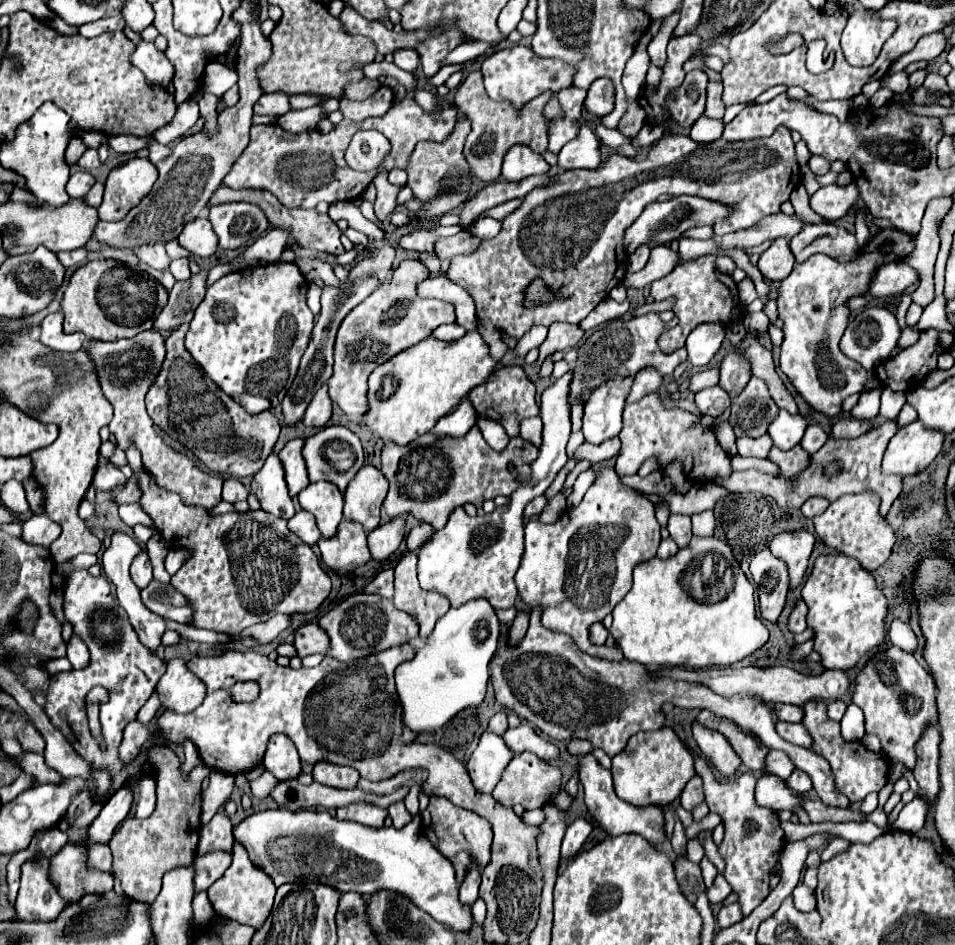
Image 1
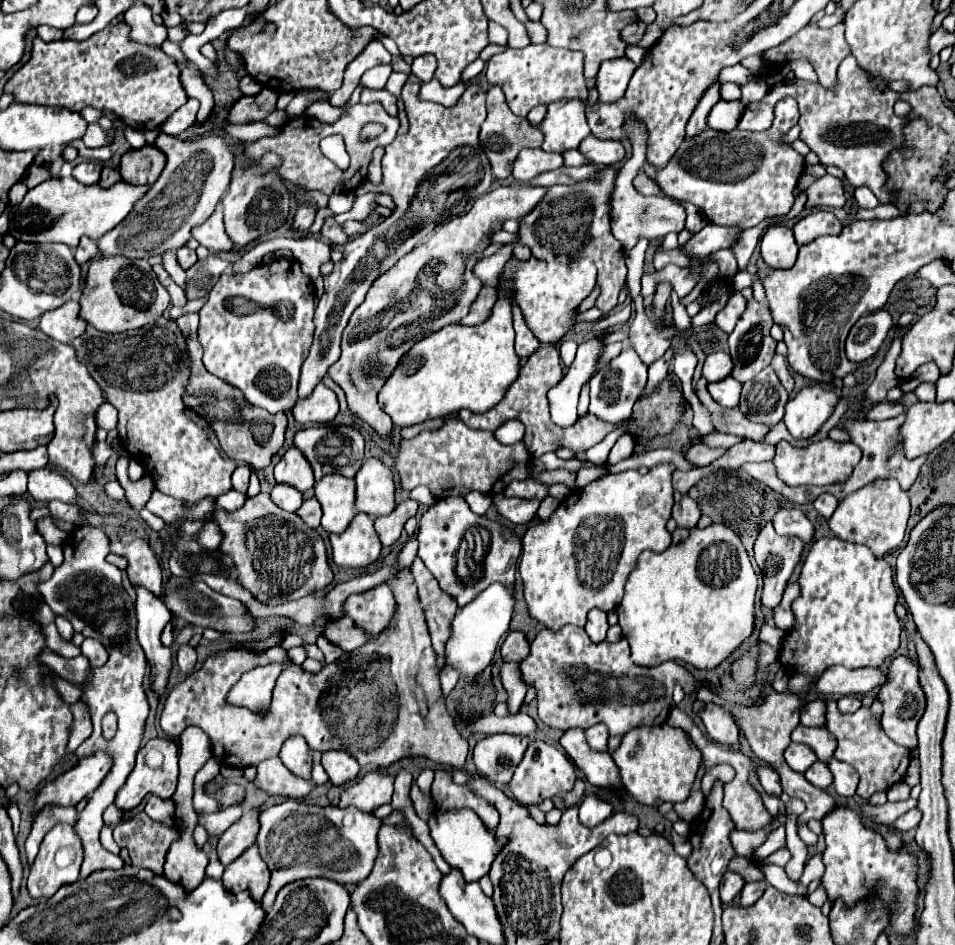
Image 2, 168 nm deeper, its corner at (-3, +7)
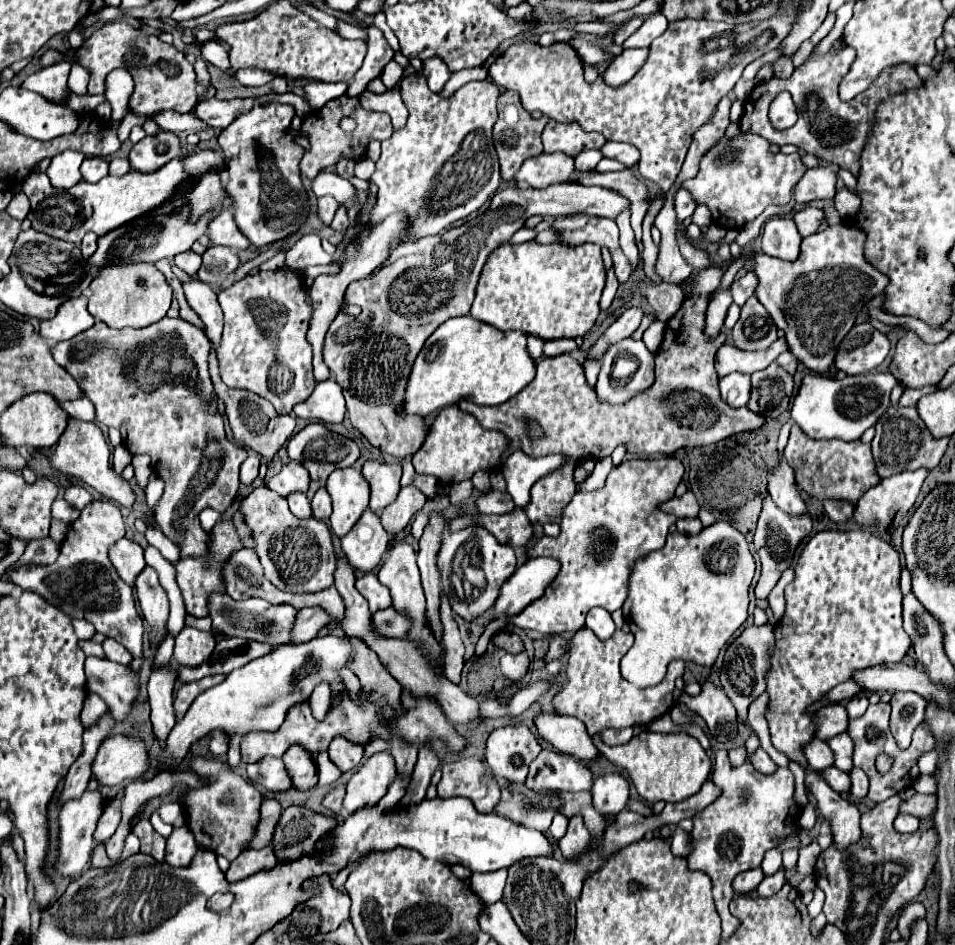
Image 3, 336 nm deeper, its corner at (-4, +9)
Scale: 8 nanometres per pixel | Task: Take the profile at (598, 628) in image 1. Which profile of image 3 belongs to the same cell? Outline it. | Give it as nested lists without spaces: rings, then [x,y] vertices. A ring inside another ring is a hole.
[[[591,609],[587,615],[587,627],[599,637],[599,639],[609,639],[615,633],[615,623],[611,619],[609,611],[603,609]]]

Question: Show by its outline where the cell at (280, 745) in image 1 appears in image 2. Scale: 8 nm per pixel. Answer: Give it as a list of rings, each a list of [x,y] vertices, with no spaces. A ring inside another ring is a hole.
[[[298,735],[288,737],[288,741],[280,749],[280,761],[298,777],[310,779],[312,771],[312,755],[306,741]]]

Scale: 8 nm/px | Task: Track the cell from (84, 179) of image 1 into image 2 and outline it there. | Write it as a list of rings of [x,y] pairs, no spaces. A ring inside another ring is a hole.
[[[82,161],[72,169],[72,177],[76,181],[80,181],[82,185],[96,185],[100,179],[100,171],[102,165],[94,163],[94,161]]]

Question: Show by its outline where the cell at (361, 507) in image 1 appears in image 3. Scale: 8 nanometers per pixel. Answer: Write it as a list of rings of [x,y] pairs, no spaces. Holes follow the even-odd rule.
[[[367,461],[363,465],[363,477],[371,485],[371,503],[369,509],[379,513],[389,503],[397,499],[399,493],[399,481],[401,481],[401,465],[393,463],[379,463],[379,461]]]

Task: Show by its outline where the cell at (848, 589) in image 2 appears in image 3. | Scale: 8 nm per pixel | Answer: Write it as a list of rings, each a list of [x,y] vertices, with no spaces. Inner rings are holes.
[[[853,529],[853,531],[819,531],[803,547],[799,561],[795,565],[795,579],[785,587],[785,613],[775,625],[775,641],[771,649],[769,669],[767,669],[767,721],[771,729],[773,747],[785,753],[791,761],[797,761],[805,769],[805,787],[817,801],[817,809],[823,817],[831,821],[833,843],[837,847],[849,847],[861,839],[859,829],[859,809],[845,801],[837,791],[833,791],[823,775],[807,765],[803,755],[803,745],[807,745],[815,733],[815,717],[807,713],[807,707],[819,701],[835,685],[849,681],[855,671],[875,667],[879,663],[899,663],[909,647],[911,639],[903,629],[901,617],[901,589],[899,589],[901,557],[899,553],[883,539],[875,537],[871,531]]]

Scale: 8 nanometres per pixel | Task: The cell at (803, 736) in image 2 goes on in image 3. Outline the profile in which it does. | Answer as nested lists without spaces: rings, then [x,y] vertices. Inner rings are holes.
[[[843,733],[843,735],[837,735],[835,739],[829,739],[827,743],[835,753],[835,767],[849,773],[853,769],[853,741],[851,741],[851,737],[847,733]]]

